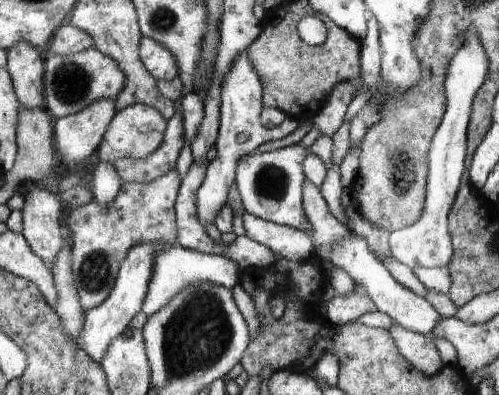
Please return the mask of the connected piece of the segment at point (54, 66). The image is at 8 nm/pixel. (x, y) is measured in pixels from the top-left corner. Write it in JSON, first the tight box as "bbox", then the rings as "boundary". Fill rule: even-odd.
{"bbox":[44,47,124,119],"boundary":[[[96,47],[68,56],[49,51],[44,51],[44,55],[44,109],[49,111],[54,119],[76,114],[96,100],[114,100],[124,88],[124,72],[118,68],[115,60],[102,54]]]}

